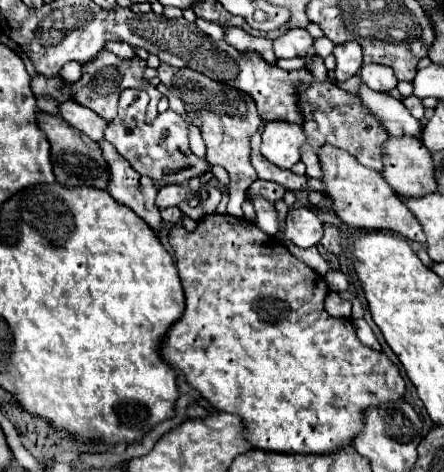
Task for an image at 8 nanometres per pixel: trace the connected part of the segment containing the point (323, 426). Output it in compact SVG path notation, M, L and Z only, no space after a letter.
M215 213L215 215L205 215L197 223L195 231L187 231L181 223L177 223L169 229L167 237L169 237L169 245L173 249L173 255L175 255L175 263L177 263L179 279L183 283L187 305L185 305L185 311L183 311L181 319L177 319L169 327L169 335L163 337L163 347L159 347L159 351L161 351L163 359L167 359L167 363L171 367L175 367L175 371L181 371L183 377L187 379L187 383L195 391L199 391L199 395L203 399L207 399L217 411L235 413L235 415L241 417L243 435L247 435L247 441L253 447L263 449L263 451L281 451L281 453L325 453L325 451L335 451L335 449L341 449L341 447L353 443L355 435L363 427L363 411L367 407L403 399L405 383L403 383L401 371L391 363L391 359L385 353L379 353L379 351L373 351L373 349L365 347L357 339L355 327L349 319L337 319L337 317L331 317L325 311L323 301L325 301L329 289L327 289L323 277L317 275L313 269L309 269L303 261L295 259L287 251L287 247L283 247L279 241L275 241L275 237L259 231L259 227L255 227L255 223L251 223L247 219Z

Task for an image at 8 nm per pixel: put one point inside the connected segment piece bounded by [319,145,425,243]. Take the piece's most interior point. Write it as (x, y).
(361, 198)

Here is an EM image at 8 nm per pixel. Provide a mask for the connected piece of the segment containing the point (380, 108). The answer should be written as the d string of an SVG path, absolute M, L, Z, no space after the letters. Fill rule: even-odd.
M363 81L359 83L357 97L367 107L367 111L371 111L371 115L375 115L379 119L379 123L383 125L383 129L389 135L421 137L419 121L407 111L407 107L399 99L395 99L387 93L375 93Z

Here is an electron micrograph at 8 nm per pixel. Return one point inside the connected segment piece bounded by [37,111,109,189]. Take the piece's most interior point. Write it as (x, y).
(77, 160)

